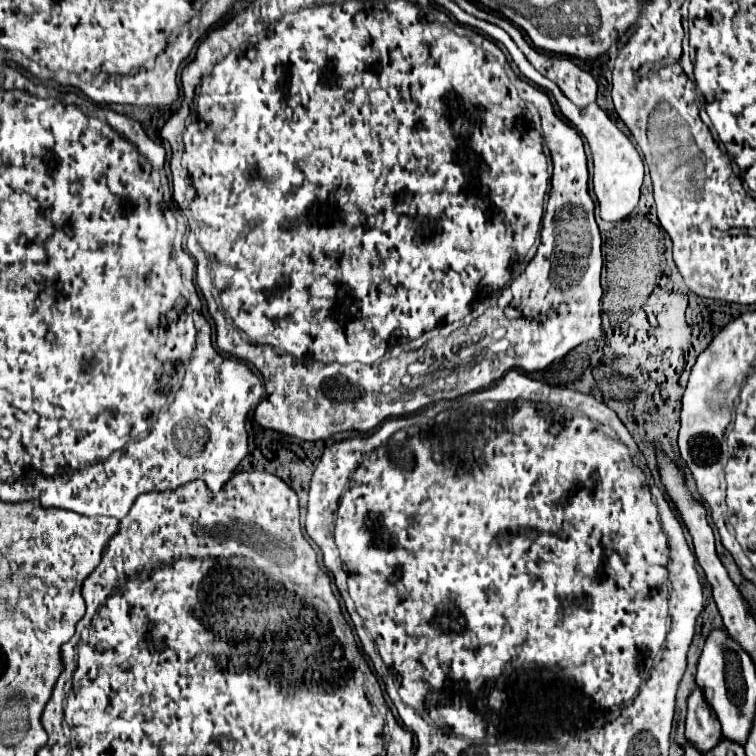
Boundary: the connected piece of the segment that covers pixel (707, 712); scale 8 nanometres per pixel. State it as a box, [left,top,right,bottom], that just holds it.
[686,688,722,754]

